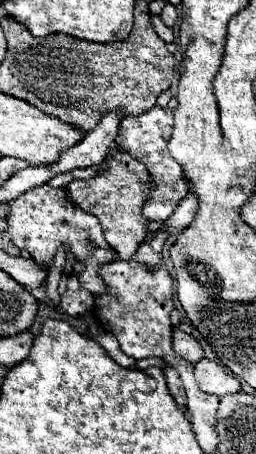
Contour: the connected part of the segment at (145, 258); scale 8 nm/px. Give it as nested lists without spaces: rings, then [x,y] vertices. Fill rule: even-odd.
[[[142,243],[140,249],[138,249],[138,253],[134,255],[134,261],[146,263],[146,265],[160,265],[162,263],[162,255],[160,253],[154,253],[148,243]]]

